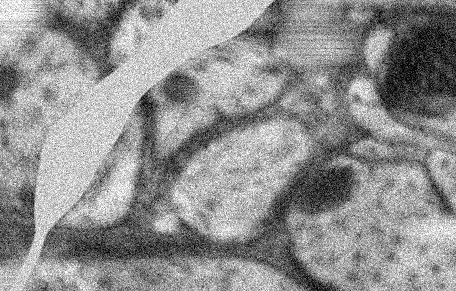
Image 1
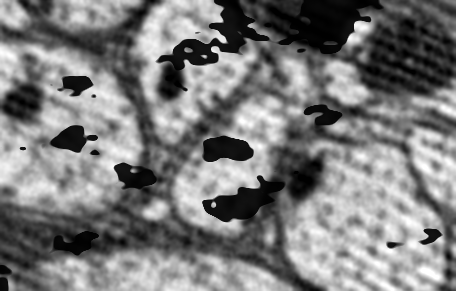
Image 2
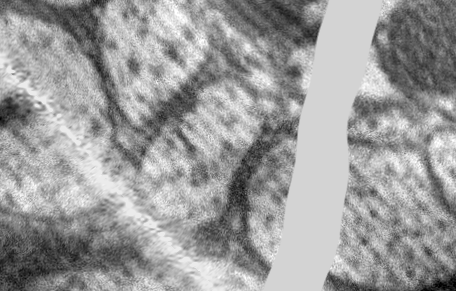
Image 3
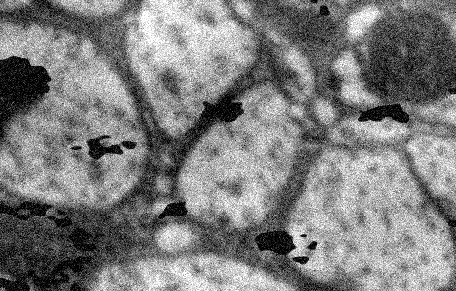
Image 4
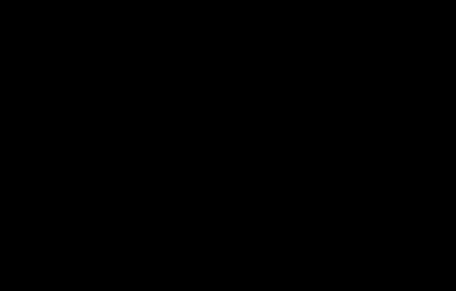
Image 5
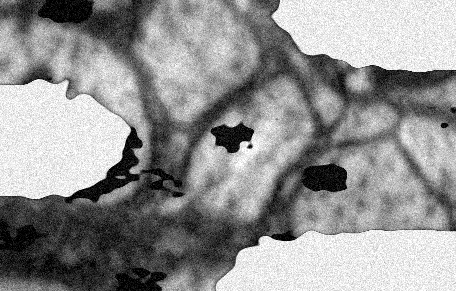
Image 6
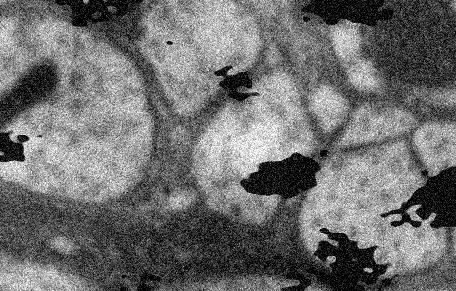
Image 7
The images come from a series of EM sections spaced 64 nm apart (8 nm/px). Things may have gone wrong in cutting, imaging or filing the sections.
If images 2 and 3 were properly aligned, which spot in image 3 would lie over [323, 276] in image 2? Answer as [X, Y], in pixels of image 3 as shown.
[343, 270]

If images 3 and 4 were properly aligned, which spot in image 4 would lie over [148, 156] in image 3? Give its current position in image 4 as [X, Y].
[180, 170]

